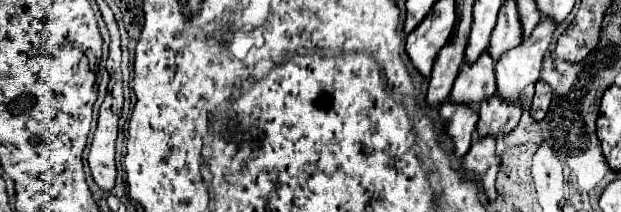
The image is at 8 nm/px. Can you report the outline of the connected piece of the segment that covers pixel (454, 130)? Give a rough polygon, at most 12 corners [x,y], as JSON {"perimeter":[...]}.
{"perimeter":[[441,103],[455,143],[455,155],[463,157],[471,147],[479,121],[473,107]]}

